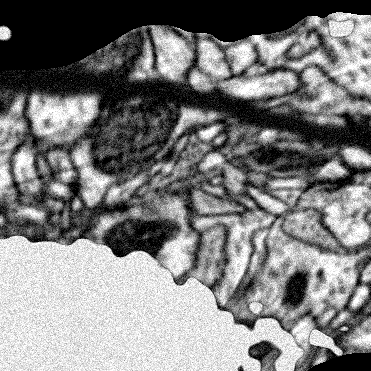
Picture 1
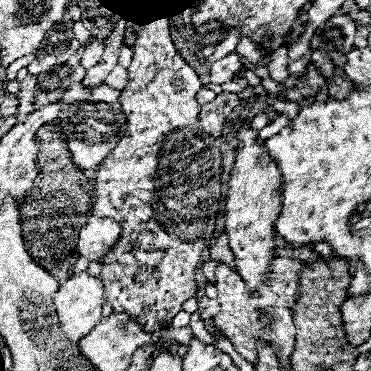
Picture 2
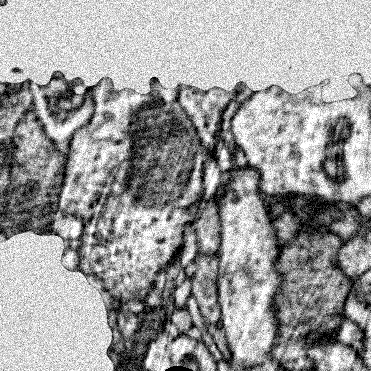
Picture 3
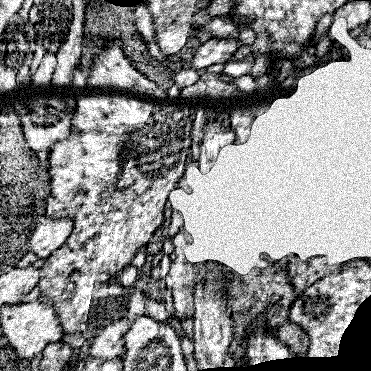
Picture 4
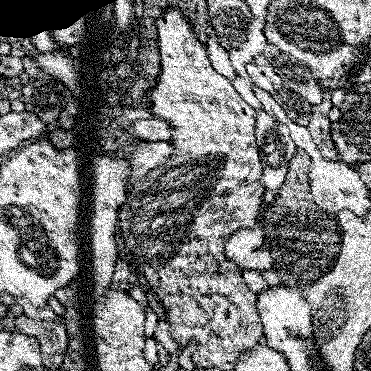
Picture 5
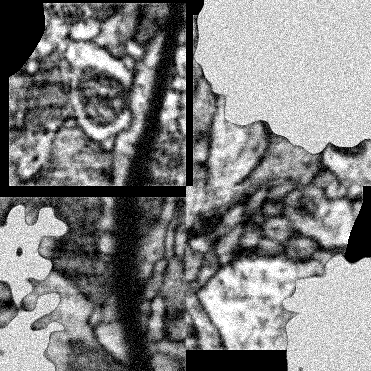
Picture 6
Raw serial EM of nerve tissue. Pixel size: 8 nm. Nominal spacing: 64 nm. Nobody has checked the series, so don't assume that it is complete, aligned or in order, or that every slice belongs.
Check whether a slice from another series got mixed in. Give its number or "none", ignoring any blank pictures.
1

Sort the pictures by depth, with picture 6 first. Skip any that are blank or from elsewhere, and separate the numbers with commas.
6, 3, 4, 2, 5

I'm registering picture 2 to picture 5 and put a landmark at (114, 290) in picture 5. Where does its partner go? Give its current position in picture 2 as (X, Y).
(229, 256)

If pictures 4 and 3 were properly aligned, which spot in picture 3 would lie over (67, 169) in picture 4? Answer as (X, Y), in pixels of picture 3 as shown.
(82, 156)

